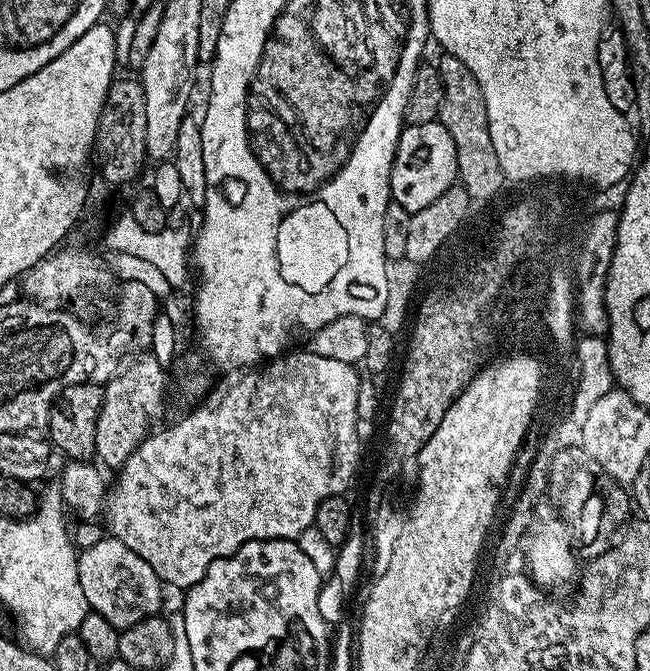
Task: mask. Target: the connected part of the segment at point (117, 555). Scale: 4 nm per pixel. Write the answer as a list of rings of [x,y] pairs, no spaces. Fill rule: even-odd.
[[[103,538],[83,549],[76,557],[76,577],[83,603],[88,603],[91,611],[102,614],[117,630],[134,626],[161,611],[163,583],[158,574],[154,574],[154,566],[138,558],[138,554],[134,554],[130,546],[122,546],[122,542]]]

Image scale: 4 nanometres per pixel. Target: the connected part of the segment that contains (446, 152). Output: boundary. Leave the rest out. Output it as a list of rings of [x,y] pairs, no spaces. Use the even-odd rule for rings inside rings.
[[[436,120],[425,124],[408,124],[400,132],[396,153],[392,158],[391,199],[410,214],[423,210],[430,206],[430,202],[434,202],[434,198],[439,198],[441,194],[446,194],[446,190],[454,187],[458,180],[457,170],[458,154],[446,126]]]

